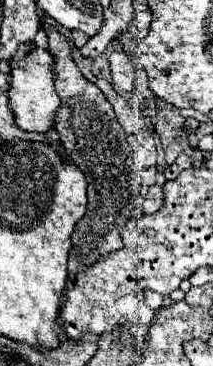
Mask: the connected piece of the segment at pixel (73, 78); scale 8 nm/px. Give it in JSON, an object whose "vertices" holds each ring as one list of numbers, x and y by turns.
{"vertices":[[49,29,47,37,57,71,57,93,61,93,63,101,55,119,55,129,69,159,89,179,87,213,71,235,73,251,69,255,69,279,73,279,77,271,83,271,89,263,121,245,119,229,127,223,135,207,143,203,143,185,139,179,133,179,133,151,127,143,127,135,121,133,121,125,115,119,111,103,91,81,79,73,71,59,71,47,65,37,59,35,57,29]]}

